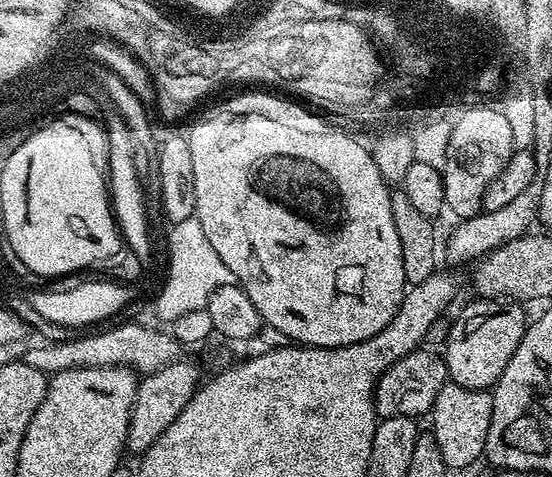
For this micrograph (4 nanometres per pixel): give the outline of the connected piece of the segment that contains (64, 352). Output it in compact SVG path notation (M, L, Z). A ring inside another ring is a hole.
M125 323L122 327L113 327L110 331L101 331L98 335L85 335L82 339L69 339L66 343L49 343L43 347L33 347L23 362L52 377L58 371L76 367L127 367L134 373L157 371L163 365L172 363L179 355L179 344L172 334L156 331L153 327L144 327L141 323Z

